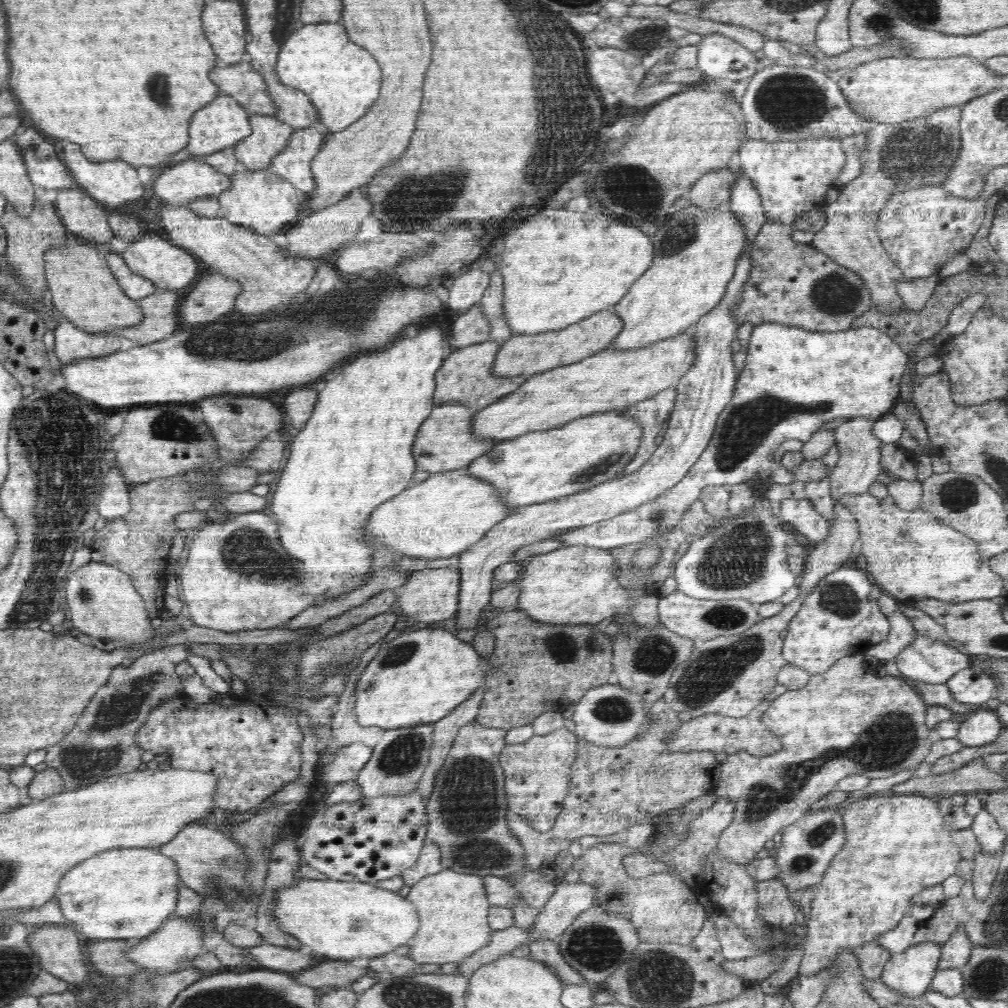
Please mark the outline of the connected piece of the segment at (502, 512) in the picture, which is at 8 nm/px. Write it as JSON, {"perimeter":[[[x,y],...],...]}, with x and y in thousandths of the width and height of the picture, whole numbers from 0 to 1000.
{"perimeter":[[[461,463],[454,466],[444,466],[438,469],[428,469],[427,473],[417,480],[409,480],[401,485],[393,494],[387,494],[387,498],[381,498],[377,504],[373,504],[367,512],[367,516],[361,522],[361,532],[367,540],[375,540],[391,546],[393,552],[405,554],[446,554],[459,549],[463,543],[474,538],[491,520],[506,510],[503,502],[497,498],[488,481],[476,475],[472,475],[461,468]]]}

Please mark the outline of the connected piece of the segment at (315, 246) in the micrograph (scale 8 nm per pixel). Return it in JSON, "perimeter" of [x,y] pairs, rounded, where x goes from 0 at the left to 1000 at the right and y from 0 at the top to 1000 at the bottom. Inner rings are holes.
{"perimeter":[[[364,184],[349,188],[340,198],[331,201],[317,209],[303,211],[281,233],[286,237],[284,244],[278,245],[280,249],[290,256],[315,256],[317,258],[328,254],[346,241],[350,241],[357,222],[366,213],[370,212],[370,201],[364,194]]]}

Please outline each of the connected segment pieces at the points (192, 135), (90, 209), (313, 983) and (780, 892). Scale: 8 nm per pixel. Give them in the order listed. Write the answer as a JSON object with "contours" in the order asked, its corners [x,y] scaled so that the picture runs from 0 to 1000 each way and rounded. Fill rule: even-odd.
{"contours":[[[[216,92],[210,101],[198,106],[188,118],[188,140],[179,151],[169,154],[167,163],[177,163],[192,155],[207,154],[231,146],[249,132],[247,113],[236,100],[222,92]]],[[[63,187],[57,189],[57,198],[54,200],[57,212],[67,230],[79,233],[84,241],[109,241],[113,232],[107,221],[108,211],[97,204],[96,199],[90,196],[81,187]]],[[[327,951],[305,963],[296,963],[292,965],[292,969],[298,975],[313,981],[319,978],[339,980],[363,968],[364,964],[365,960],[351,959],[345,953]]],[[[772,871],[750,876],[752,908],[766,919],[787,921],[791,898],[784,892],[781,879]]]]}

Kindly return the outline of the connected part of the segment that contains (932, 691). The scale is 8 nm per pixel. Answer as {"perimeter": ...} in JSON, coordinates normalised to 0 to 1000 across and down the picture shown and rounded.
{"perimeter":[[[899,673],[899,678],[903,679],[903,682],[915,690],[920,700],[935,700],[946,707],[952,708],[960,707],[964,704],[971,705],[974,702],[974,700],[948,697],[948,693],[944,691],[944,687],[940,684],[939,678],[923,679],[909,676],[905,673]]]}

